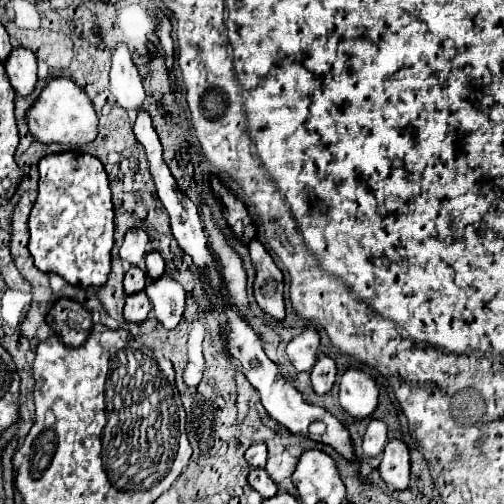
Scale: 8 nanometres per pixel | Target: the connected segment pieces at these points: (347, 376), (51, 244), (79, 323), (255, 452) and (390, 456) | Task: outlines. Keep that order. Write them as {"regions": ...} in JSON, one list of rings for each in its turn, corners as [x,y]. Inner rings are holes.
{"regions":[[[[349,368],[339,382],[339,404],[353,418],[365,418],[377,408],[379,388],[361,368]]],[[[49,154],[39,162],[39,196],[29,216],[29,252],[35,260],[35,266],[41,272],[59,274],[73,286],[95,286],[101,288],[107,284],[111,272],[111,248],[113,248],[113,204],[111,188],[103,164],[89,154]]],[[[59,298],[45,320],[67,346],[81,346],[93,326],[89,310],[69,298]]],[[[253,444],[249,446],[249,450],[245,452],[245,458],[251,466],[255,468],[265,468],[267,464],[267,446],[265,444]]],[[[403,440],[387,442],[381,460],[381,478],[397,490],[409,486],[409,448]]]]}

